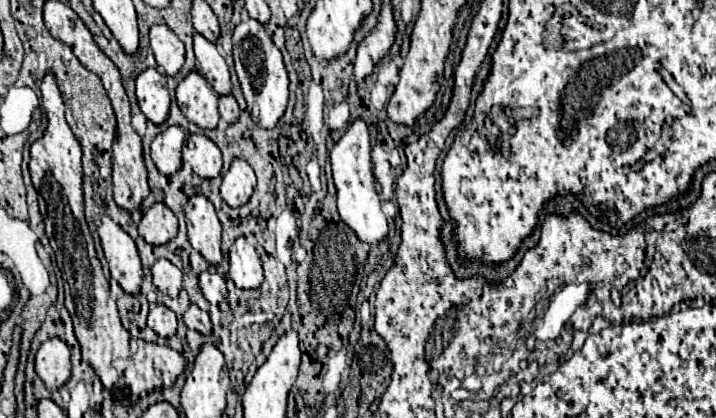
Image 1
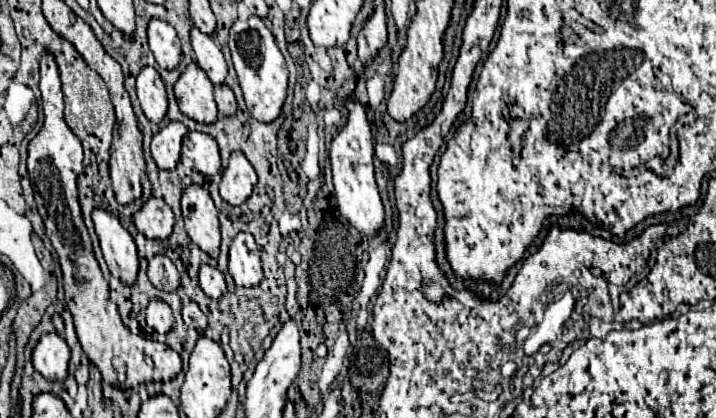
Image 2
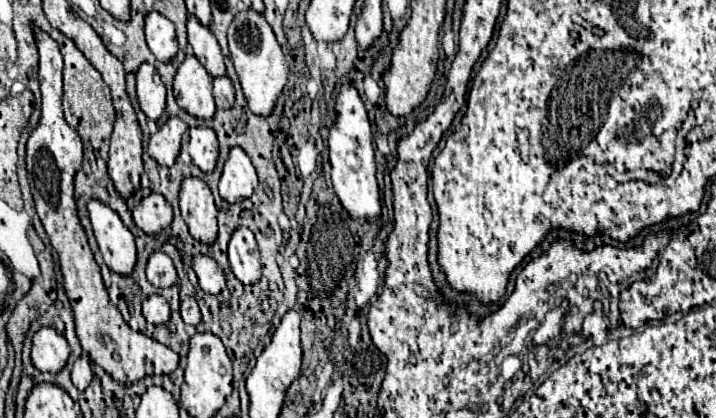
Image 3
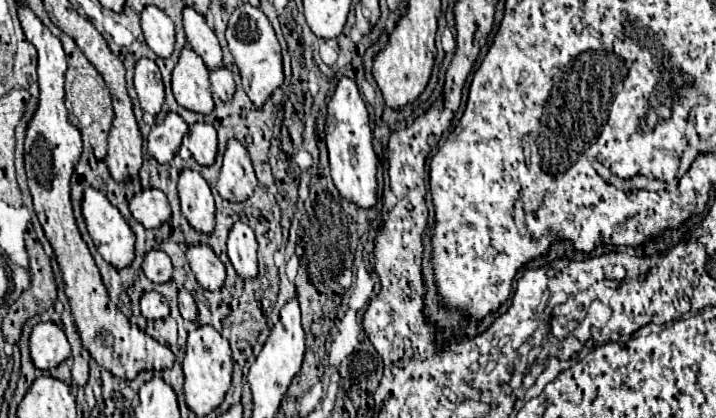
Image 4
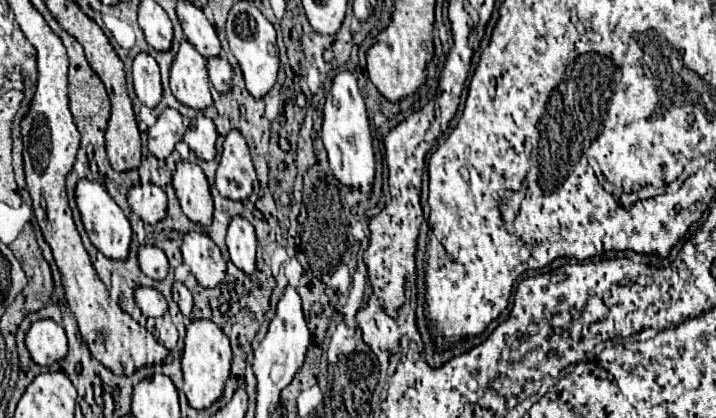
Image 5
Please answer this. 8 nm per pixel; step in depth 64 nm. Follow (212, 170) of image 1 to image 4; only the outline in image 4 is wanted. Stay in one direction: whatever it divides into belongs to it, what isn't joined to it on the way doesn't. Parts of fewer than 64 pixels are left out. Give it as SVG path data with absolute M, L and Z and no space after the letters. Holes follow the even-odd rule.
M196 122L188 128L186 134L186 146L194 160L202 166L208 166L216 158L216 130L208 122Z

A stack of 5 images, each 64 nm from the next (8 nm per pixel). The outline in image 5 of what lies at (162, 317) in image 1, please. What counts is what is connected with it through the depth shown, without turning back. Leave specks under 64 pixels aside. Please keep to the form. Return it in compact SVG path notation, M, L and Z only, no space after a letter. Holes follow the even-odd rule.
M136 288L134 298L136 306L142 310L144 316L162 316L168 310L166 298L156 292L156 288Z

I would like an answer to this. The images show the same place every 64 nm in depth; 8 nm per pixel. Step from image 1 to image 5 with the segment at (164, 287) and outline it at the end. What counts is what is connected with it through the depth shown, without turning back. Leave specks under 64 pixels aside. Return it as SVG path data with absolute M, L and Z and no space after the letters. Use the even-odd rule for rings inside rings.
M144 246L138 250L138 262L146 276L154 280L162 280L168 274L168 258L156 246Z

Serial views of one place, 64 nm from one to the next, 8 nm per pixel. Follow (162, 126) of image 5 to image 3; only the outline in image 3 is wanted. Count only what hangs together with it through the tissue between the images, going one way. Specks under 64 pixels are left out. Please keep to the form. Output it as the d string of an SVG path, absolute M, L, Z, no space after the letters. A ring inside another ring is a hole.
M178 116L168 118L168 122L164 126L160 126L158 132L154 132L150 136L148 154L160 166L172 166L180 152L180 138L186 130L188 130L188 126Z

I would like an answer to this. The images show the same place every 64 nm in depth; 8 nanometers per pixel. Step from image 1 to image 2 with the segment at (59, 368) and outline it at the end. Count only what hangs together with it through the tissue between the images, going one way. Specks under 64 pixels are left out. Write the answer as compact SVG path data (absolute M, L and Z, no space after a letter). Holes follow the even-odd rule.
M56 332L40 336L32 352L32 362L42 376L46 376L48 380L64 380L68 372L68 360L70 348L64 338L60 338Z

